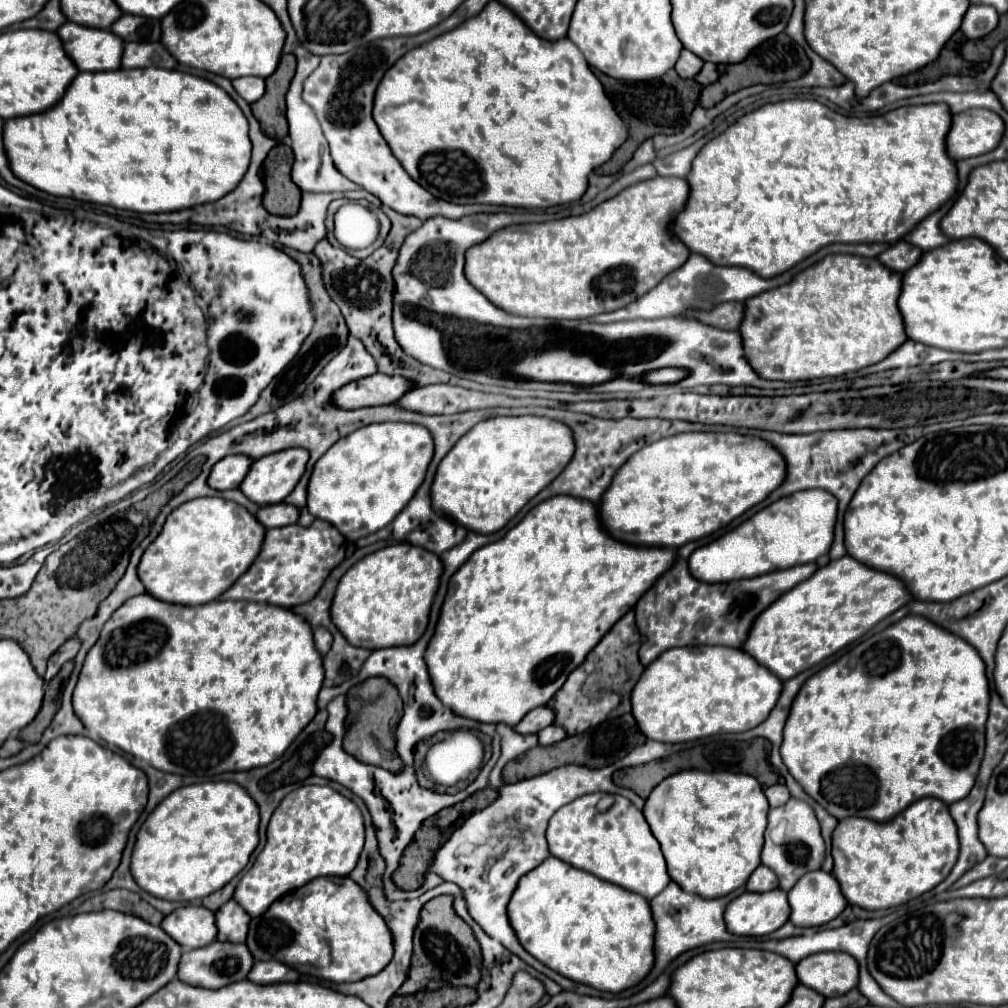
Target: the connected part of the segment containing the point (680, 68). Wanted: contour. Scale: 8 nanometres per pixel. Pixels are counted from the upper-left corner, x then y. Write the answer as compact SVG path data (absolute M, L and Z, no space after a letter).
M682 50L682 52L680 52L680 58L678 58L676 66L674 66L674 70L676 70L682 78L694 78L694 76L700 72L702 64L704 64L702 58L698 58L696 54L692 54L690 50Z

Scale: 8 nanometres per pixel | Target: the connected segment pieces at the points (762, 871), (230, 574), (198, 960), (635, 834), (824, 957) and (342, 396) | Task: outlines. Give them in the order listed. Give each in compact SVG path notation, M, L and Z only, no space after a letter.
M758 866L746 882L748 892L768 892L778 888L778 876L768 866Z
M196 498L172 510L138 564L146 592L170 604L206 604L228 590L260 552L264 526L236 502Z
M216 940L210 946L182 952L182 958L180 958L180 964L178 964L178 980L186 982L190 986L218 990L218 988L224 988L228 984L244 980L250 968L252 968L252 958L248 956L248 952L242 944L218 942Z
M600 792L580 796L574 802L562 806L550 818L546 832L550 854L574 868L592 872L602 880L652 900L670 882L658 840L652 836L642 812L628 798L614 796L614 804L606 812L598 810L600 798Z
M818 952L796 964L798 982L824 998L840 996L858 984L858 964L844 952Z
M380 372L360 378L356 382L348 382L348 386L342 386L332 394L328 400L330 406L338 406L340 410L356 410L364 406L380 406L380 404L392 404L402 394L406 394L414 384L406 382L402 376L384 376Z

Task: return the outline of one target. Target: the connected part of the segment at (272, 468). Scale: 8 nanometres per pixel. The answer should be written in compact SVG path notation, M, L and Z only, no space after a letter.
M304 448L268 454L260 458L260 462L252 462L244 482L240 484L240 492L260 506L282 502L304 474L306 462L308 450Z

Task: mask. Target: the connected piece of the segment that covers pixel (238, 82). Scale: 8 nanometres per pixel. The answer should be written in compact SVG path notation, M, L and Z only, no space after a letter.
M244 76L244 78L236 78L232 80L234 90L246 100L246 102L256 102L262 98L264 94L264 78L256 78L256 76Z

